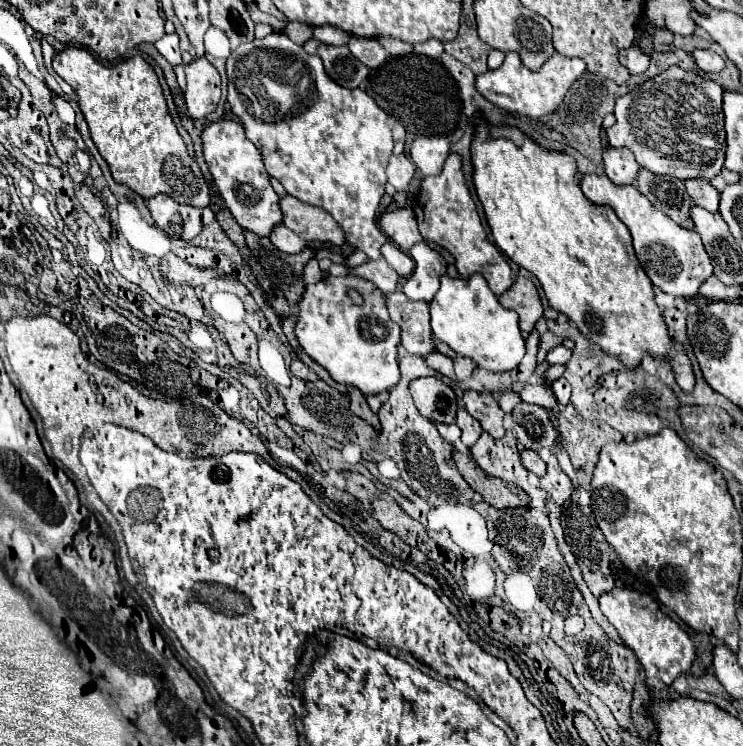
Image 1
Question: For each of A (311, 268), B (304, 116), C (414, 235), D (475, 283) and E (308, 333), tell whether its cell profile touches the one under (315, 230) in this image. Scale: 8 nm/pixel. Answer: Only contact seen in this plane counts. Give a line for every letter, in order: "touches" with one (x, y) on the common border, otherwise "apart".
A: apart
B: touches (325, 210)
C: apart
D: apart
E: apart

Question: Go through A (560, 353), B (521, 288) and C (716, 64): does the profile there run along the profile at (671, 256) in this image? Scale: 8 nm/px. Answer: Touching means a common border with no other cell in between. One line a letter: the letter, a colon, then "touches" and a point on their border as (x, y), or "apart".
A: apart
B: apart
C: apart

